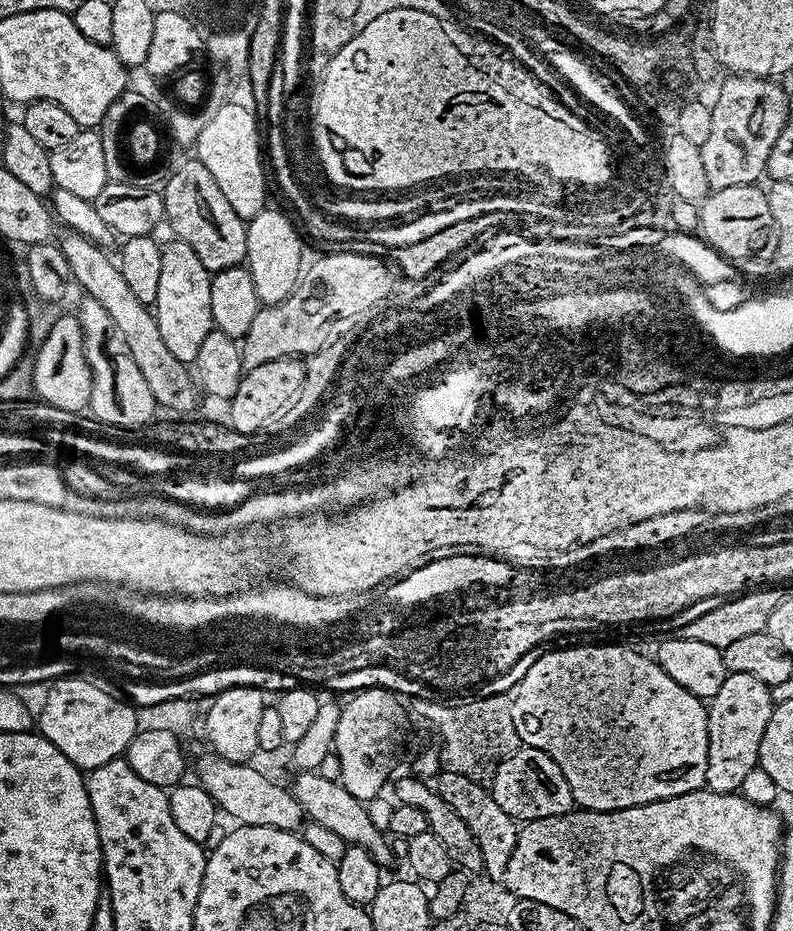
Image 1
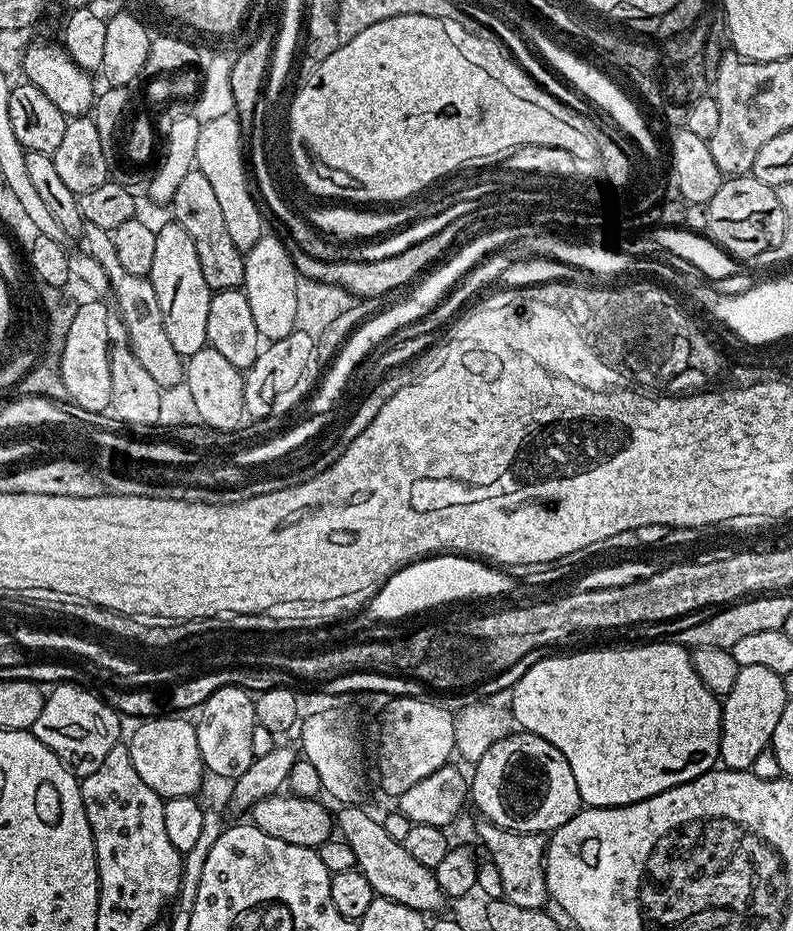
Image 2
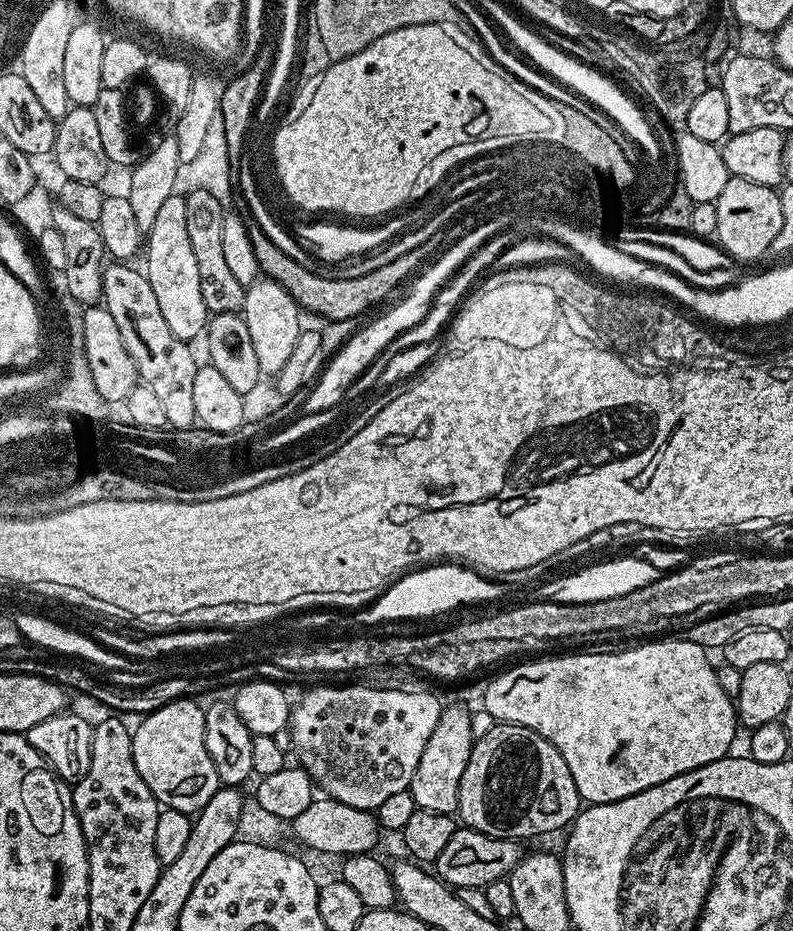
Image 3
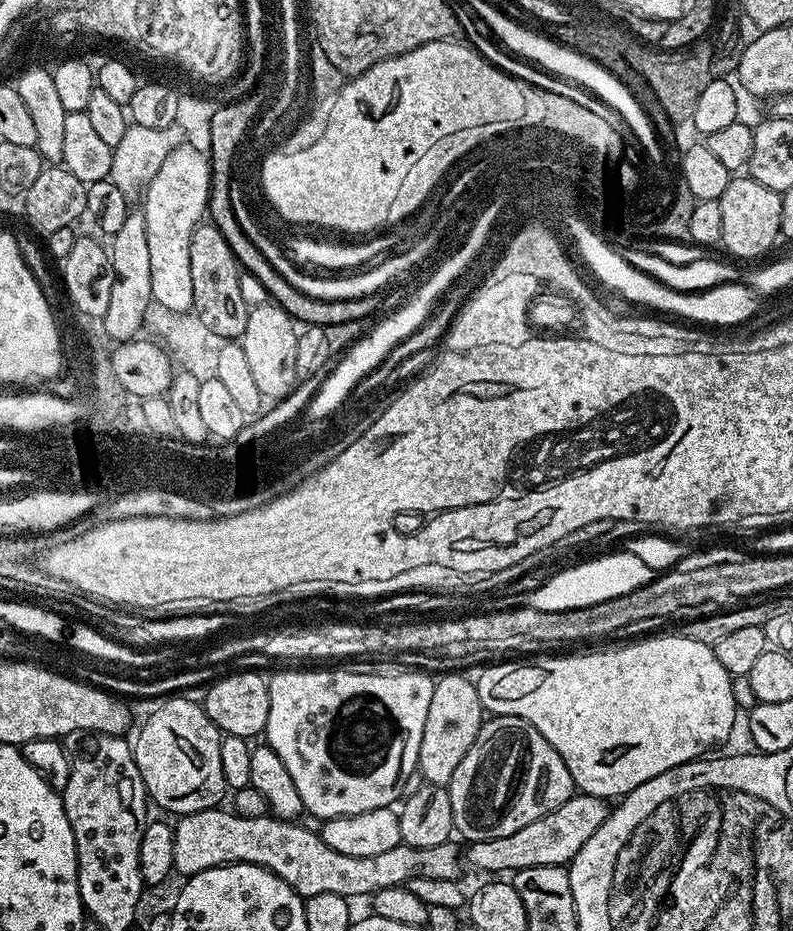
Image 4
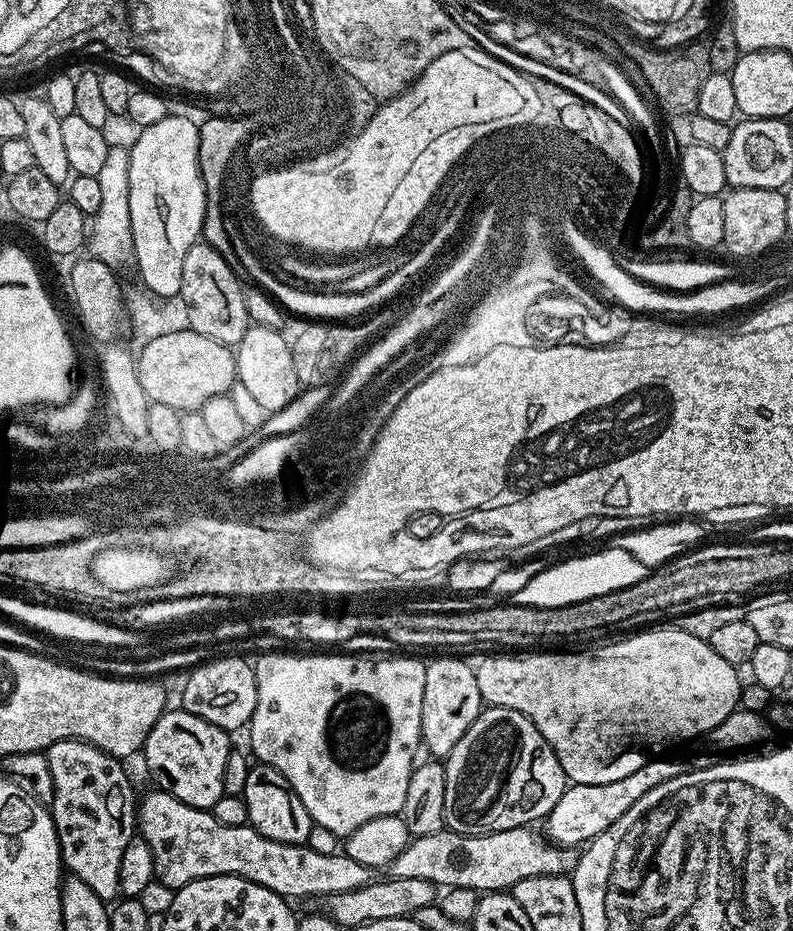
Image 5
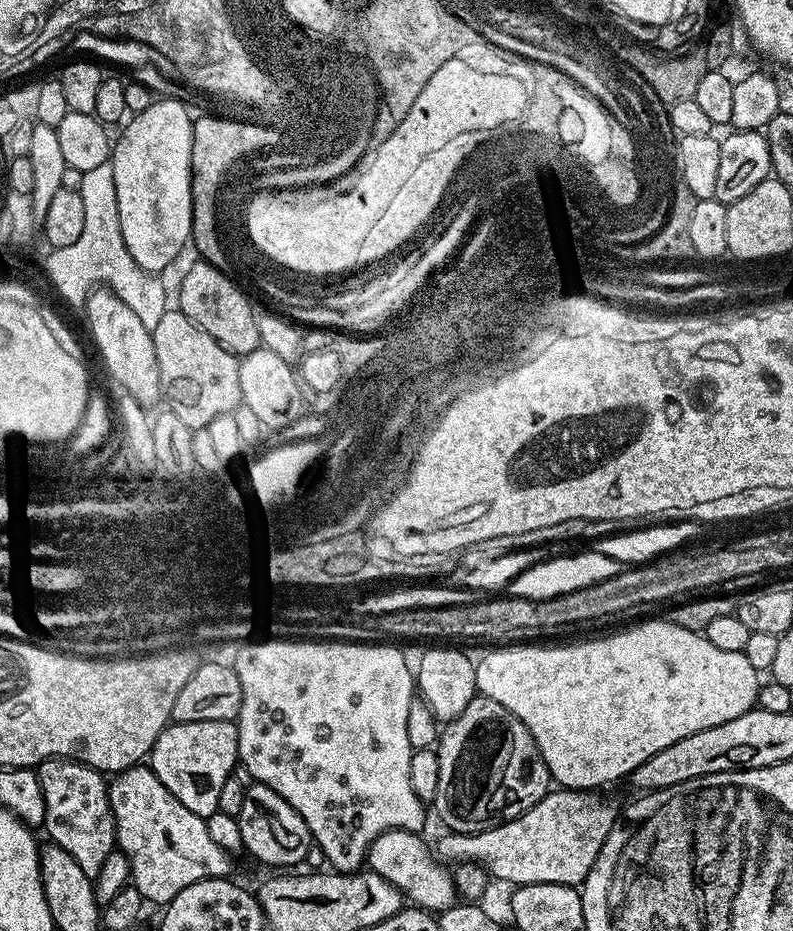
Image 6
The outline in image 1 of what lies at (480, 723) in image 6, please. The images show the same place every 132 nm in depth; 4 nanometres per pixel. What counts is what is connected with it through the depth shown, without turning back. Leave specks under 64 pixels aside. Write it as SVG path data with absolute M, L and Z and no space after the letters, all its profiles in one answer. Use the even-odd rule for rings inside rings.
M520 746L509 751L495 765L491 780L490 791L494 802L498 802L498 806L502 806L502 810L506 810L506 814L510 814L517 822L565 816L573 811L572 787L570 782L566 782L566 774L562 774L554 758L537 748Z

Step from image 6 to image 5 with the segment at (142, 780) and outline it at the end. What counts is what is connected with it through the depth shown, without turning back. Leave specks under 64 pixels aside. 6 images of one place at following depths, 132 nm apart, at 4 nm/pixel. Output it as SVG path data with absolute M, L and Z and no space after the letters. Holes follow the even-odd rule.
M152 790L148 797L141 799L138 804L138 834L150 846L150 852L154 854L154 870L156 871L156 880L164 883L168 890L175 890L186 886L190 882L194 882L198 878L210 878L211 876L245 876L250 882L258 882L262 886L266 886L266 890L274 890L274 894L285 898L293 898L292 896L320 896L319 898L327 898L334 894L342 894L346 890L358 890L362 886L371 884L374 879L373 869L362 866L362 862L354 862L354 858L343 854L335 856L332 852L319 852L318 849L312 848L308 844L287 844L286 842L274 842L267 840L262 834L258 834L258 830L254 830L248 824L242 826L222 826L213 818L211 811L195 808L186 802L182 802L178 798L174 798L169 792Z

